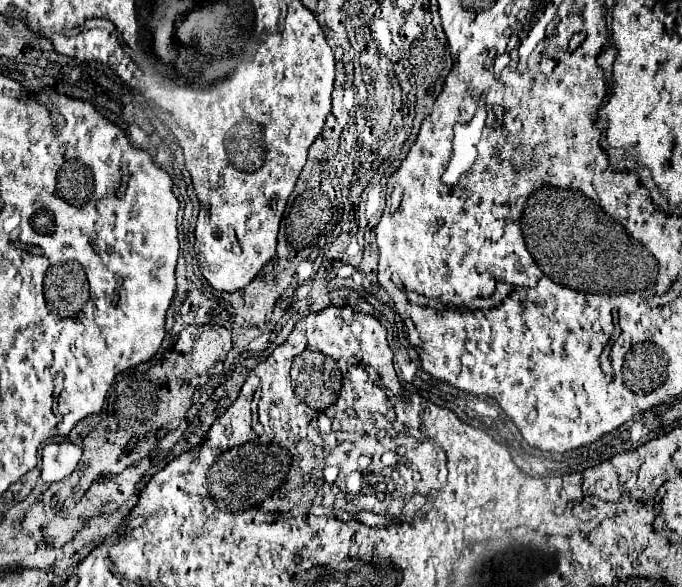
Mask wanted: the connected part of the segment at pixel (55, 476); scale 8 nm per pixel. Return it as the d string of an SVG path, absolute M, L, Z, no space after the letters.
M55 442L43 448L43 468L41 480L43 482L59 482L73 474L81 460L83 450L73 442Z

